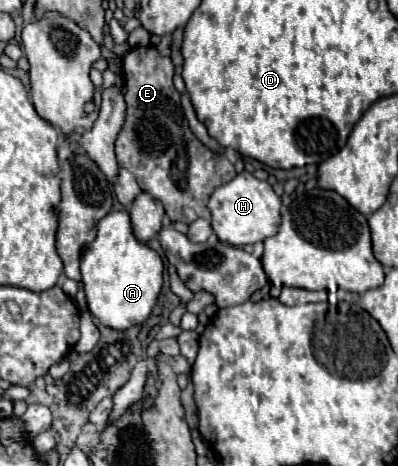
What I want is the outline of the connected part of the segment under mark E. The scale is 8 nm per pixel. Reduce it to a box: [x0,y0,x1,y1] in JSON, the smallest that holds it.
[116,46,236,224]

